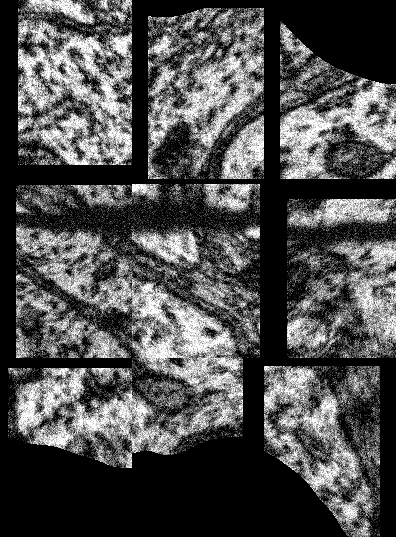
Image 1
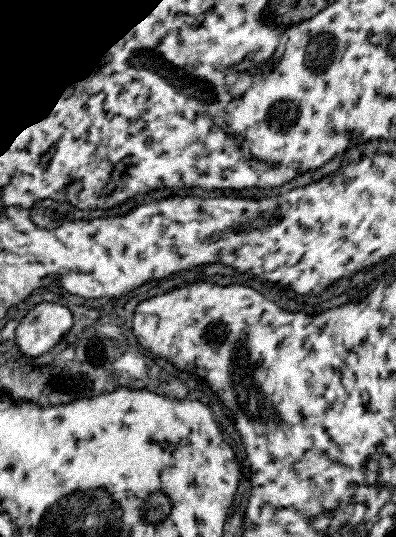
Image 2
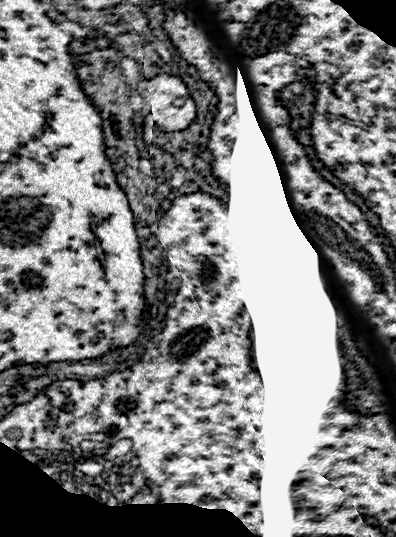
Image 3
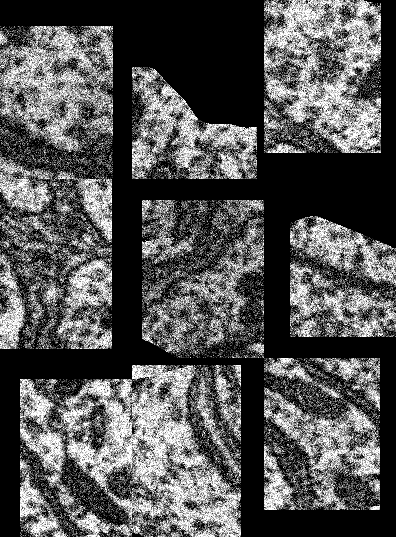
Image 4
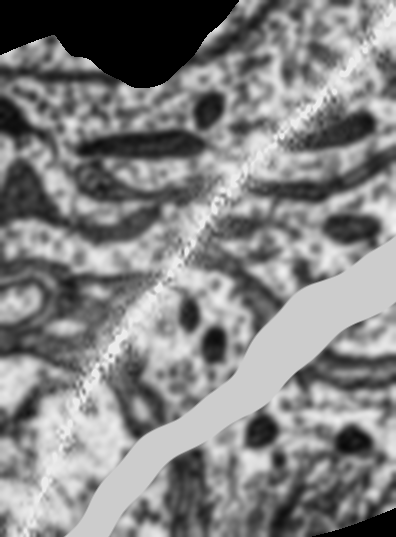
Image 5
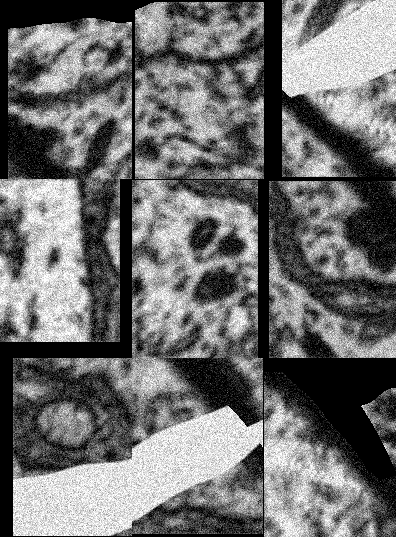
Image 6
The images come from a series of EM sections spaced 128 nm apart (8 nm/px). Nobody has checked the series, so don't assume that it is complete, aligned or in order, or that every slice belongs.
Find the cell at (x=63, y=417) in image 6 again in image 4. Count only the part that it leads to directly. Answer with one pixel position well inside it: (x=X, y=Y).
(x=20, y=190)

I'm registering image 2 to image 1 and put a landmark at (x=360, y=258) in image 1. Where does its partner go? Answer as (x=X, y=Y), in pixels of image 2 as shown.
(x=42, y=407)

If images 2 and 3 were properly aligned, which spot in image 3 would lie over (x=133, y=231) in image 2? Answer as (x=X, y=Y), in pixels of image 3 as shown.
(x=323, y=180)

